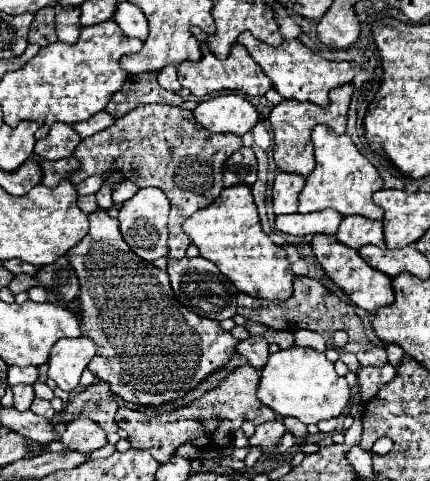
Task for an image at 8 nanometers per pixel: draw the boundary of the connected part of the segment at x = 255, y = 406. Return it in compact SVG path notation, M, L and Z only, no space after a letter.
M240 365L232 369L218 387L206 391L200 399L192 401L190 405L172 409L172 411L140 411L140 409L128 409L120 407L116 415L116 423L120 429L128 433L128 441L134 449L148 449L152 457L160 463L166 463L176 447L190 443L198 451L218 451L232 445L232 439L222 439L222 429L230 429L232 433L242 427L244 421L252 423L264 423L272 421L276 413L270 407L264 407L260 399L256 397L256 385L258 385L258 369L252 365Z

